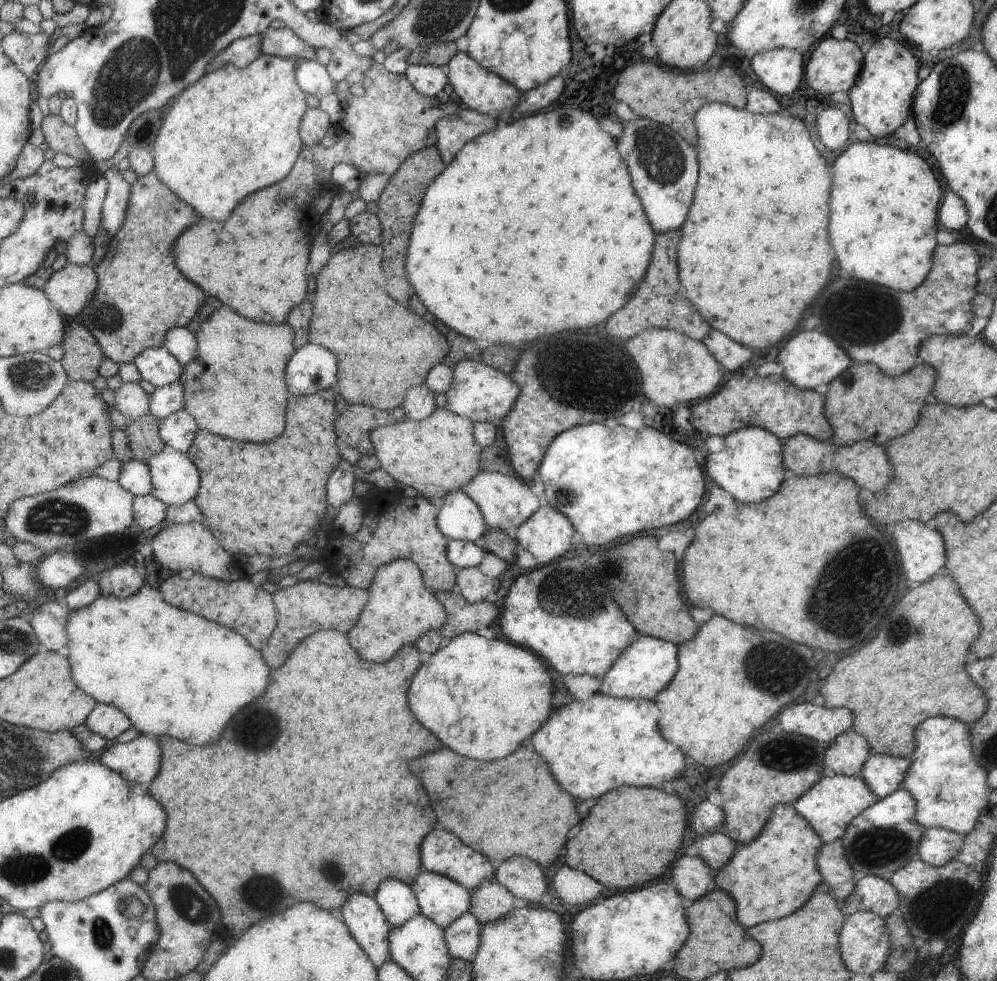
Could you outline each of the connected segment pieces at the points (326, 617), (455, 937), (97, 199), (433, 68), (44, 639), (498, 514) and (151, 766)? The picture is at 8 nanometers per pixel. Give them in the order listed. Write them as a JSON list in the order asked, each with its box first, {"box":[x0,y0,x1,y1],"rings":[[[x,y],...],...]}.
[{"box":[263,580,370,669],"rings":[[[308,580],[280,588],[274,593],[274,599],[278,608],[278,627],[263,650],[265,660],[272,669],[281,668],[299,642],[314,632],[333,629],[347,634],[359,622],[361,613],[369,602],[370,592],[354,586],[332,586],[318,580]]]},{"box":[444,911,482,962],"rings":[[[471,911],[444,929],[453,958],[473,962],[481,944],[481,929],[482,923]]]},{"box":[84,175,109,236],"rings":[[[105,175],[98,176],[87,188],[85,196],[85,223],[84,228],[89,236],[97,236],[103,222],[103,208],[107,198],[109,182]]]},{"box":[406,65,450,97],"rings":[[[409,65],[406,77],[411,84],[425,96],[435,97],[447,84],[450,84],[448,74],[439,65]]]},{"box":[29,601,71,651],"rings":[[[58,601],[47,602],[31,614],[29,619],[44,650],[66,651],[69,644],[69,616],[71,610]]]},{"box":[463,471,539,528],"rings":[[[481,471],[463,491],[480,505],[489,528],[519,528],[539,508],[539,500],[531,494],[523,478],[519,480],[515,476],[506,476],[498,472]]]},{"box":[98,733,163,787],"rings":[[[142,733],[127,743],[111,745],[98,761],[120,773],[125,780],[147,787],[159,774],[163,758],[159,737]]]}]

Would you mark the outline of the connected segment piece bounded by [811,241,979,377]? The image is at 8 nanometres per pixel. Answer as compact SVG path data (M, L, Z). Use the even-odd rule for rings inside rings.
M965 242L951 245L937 245L932 252L932 266L924 282L912 291L896 291L881 285L867 284L859 280L835 278L825 286L825 292L811 304L811 314L819 318L817 332L828 333L830 337L851 357L853 362L873 363L887 376L899 376L915 364L919 346L931 335L962 335L967 332L973 318L972 298L975 296L975 272L979 268L975 250Z

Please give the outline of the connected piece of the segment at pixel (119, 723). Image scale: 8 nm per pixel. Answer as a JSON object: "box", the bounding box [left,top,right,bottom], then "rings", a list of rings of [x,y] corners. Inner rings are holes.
{"box":[85,703,133,740],"rings":[[[99,703],[85,724],[95,734],[99,734],[107,740],[116,740],[125,730],[133,727],[133,722],[129,720],[129,716],[123,710],[107,703]]]}

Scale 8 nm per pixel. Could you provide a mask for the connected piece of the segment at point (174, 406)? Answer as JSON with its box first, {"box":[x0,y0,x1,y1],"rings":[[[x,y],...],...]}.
{"box":[149,381,185,419],"rings":[[[179,381],[155,387],[155,390],[149,394],[149,413],[159,419],[168,418],[184,408],[185,399],[184,386]]]}

